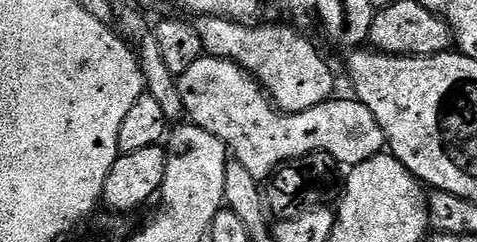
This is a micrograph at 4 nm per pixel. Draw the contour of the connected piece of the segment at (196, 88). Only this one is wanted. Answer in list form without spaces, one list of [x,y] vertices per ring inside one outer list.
[[[203,54],[196,62],[192,62],[192,66],[188,66],[188,70],[177,77],[177,82],[189,123],[220,138],[228,146],[233,159],[238,160],[240,166],[244,166],[244,170],[248,170],[248,174],[252,174],[252,178],[259,182],[269,181],[275,169],[300,156],[325,154],[330,158],[335,156],[345,166],[353,166],[370,156],[379,155],[387,147],[386,136],[380,130],[372,110],[368,110],[368,106],[356,98],[331,98],[320,106],[312,106],[312,110],[281,112],[250,73],[245,72],[236,62],[209,54]]]

